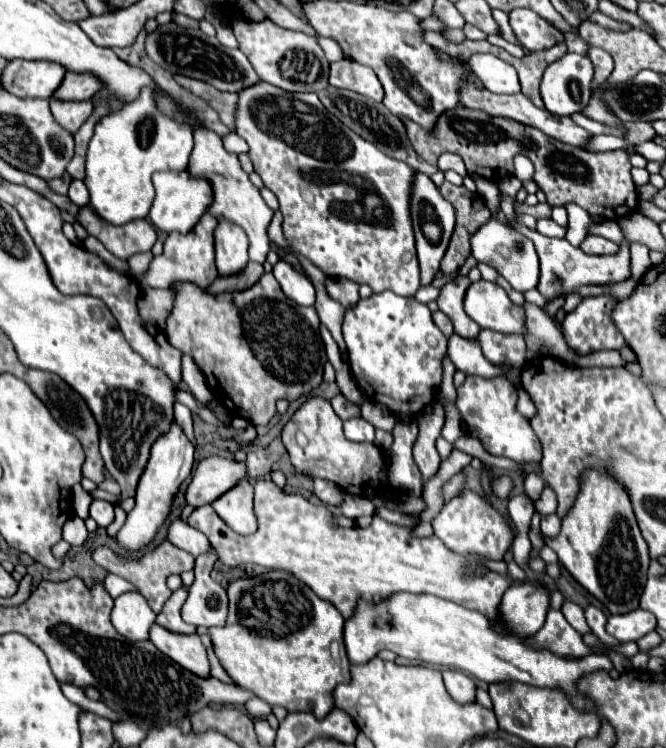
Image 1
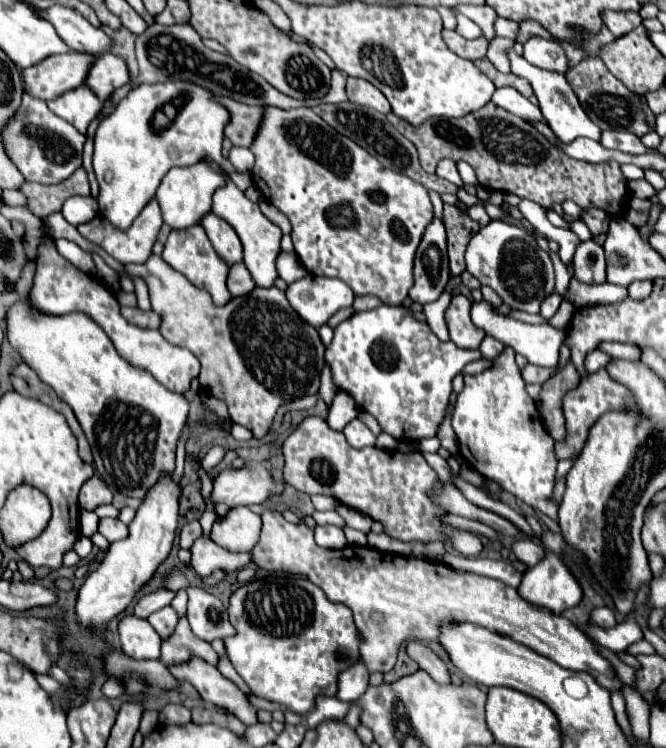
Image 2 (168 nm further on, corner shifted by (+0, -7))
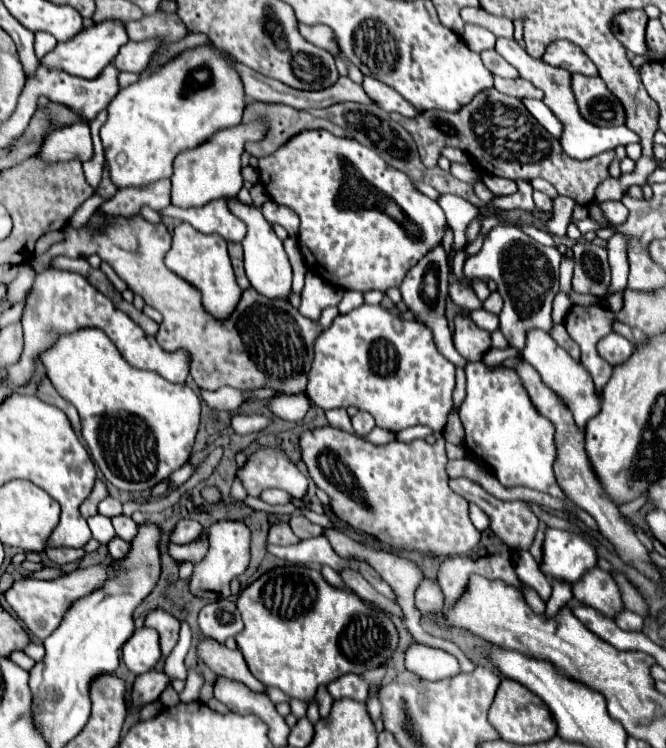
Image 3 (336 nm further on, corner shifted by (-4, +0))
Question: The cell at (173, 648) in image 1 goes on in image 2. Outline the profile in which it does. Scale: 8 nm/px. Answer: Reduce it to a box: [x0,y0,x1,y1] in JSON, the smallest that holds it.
[170,659,258,725]

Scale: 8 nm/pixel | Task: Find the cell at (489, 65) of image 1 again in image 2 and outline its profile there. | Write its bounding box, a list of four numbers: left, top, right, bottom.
[492,87,546,123]

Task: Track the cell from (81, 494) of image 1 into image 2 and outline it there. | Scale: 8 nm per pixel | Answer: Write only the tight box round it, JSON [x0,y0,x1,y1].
[80,511,98,537]

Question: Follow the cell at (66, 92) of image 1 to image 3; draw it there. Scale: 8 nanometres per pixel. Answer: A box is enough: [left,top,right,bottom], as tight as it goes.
[114,42,156,72]

